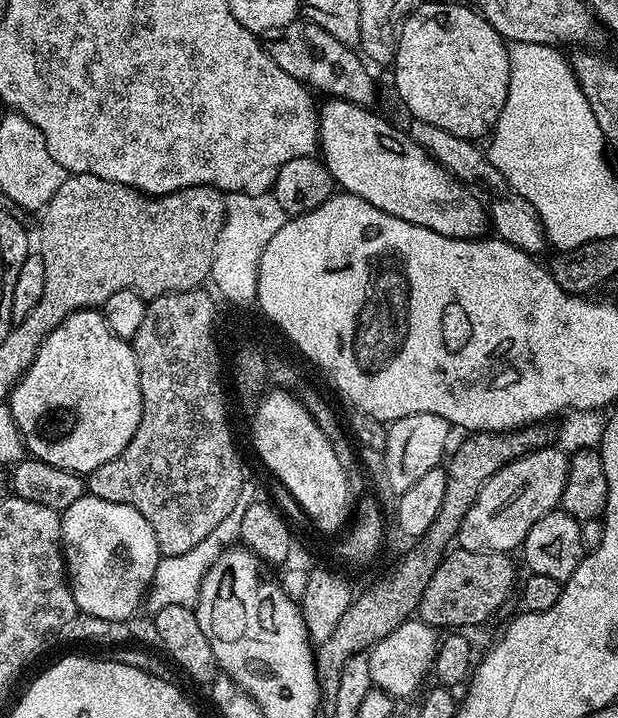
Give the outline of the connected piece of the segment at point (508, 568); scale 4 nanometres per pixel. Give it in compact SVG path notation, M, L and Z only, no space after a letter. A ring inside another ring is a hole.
M457 547L455 549L456 552L449 551L447 555L445 555L444 559L440 561L440 565L436 567L434 570L434 574L430 578L430 582L426 586L426 590L422 594L422 598L420 599L420 606L418 609L419 619L425 620L428 624L432 625L433 628L437 630L443 630L443 628L448 628L444 630L468 630L464 628L472 628L475 624L484 624L488 619L491 618L492 615L495 614L496 611L499 610L500 607L503 606L504 603L508 600L508 595L513 595L514 589L518 584L518 576L516 580L516 568L512 565L513 557L506 552L471 552L470 550L466 550L462 547Z

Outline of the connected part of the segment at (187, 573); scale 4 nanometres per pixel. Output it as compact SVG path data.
M241 494L234 510L214 526L214 530L194 550L186 550L186 554L174 554L173 556L161 556L158 566L154 570L152 584L146 593L146 608L148 604L149 613L154 614L166 606L186 606L192 608L200 594L200 584L207 575L211 566L229 546L237 543L240 527L242 526L242 514L246 514L246 506L252 504L253 497Z

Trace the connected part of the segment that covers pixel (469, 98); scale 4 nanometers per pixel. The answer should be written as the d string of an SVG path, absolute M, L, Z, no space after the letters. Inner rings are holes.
M417 3L400 27L396 59L390 71L396 79L396 92L408 107L412 120L430 122L430 126L438 126L458 138L476 142L481 139L479 136L487 137L491 133L498 114L502 114L510 82L509 45L484 16L464 4Z

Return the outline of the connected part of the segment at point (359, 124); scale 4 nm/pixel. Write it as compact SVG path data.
M328 98L318 108L320 118L319 155L328 167L333 181L343 191L354 194L370 206L378 206L378 210L386 210L386 214L394 214L406 222L414 222L418 226L426 226L426 230L434 230L443 236L459 240L475 240L489 231L490 221L481 197L469 188L462 180L456 180L442 167L433 156L418 142L414 142L407 131L387 124L380 116L375 116L371 107L363 104L351 104L349 100Z

